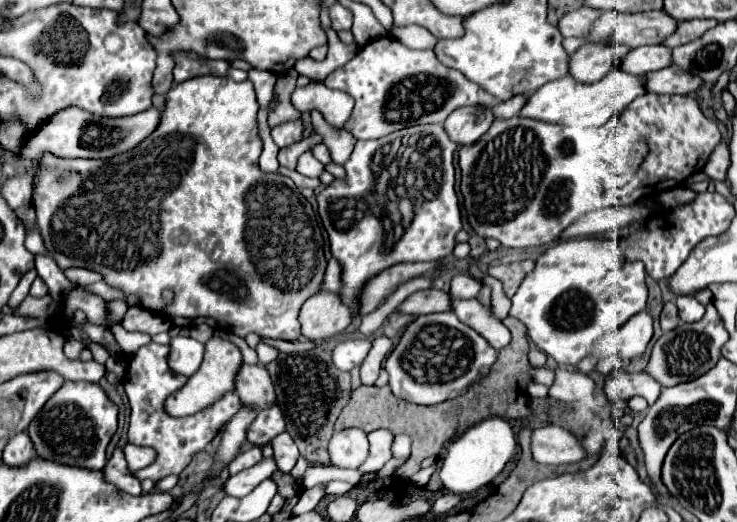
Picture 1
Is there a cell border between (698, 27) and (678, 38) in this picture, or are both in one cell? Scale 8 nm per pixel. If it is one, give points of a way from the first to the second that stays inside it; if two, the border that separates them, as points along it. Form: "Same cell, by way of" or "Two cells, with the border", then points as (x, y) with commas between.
Same cell, by way of (688, 30)

